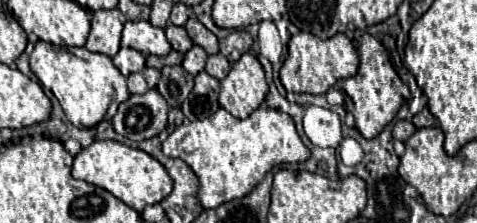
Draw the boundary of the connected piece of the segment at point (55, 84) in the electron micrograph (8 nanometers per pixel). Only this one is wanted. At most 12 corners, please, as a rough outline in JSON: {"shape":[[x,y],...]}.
{"shape":[[38,42],[30,68],[76,128],[128,100],[112,60]]}

